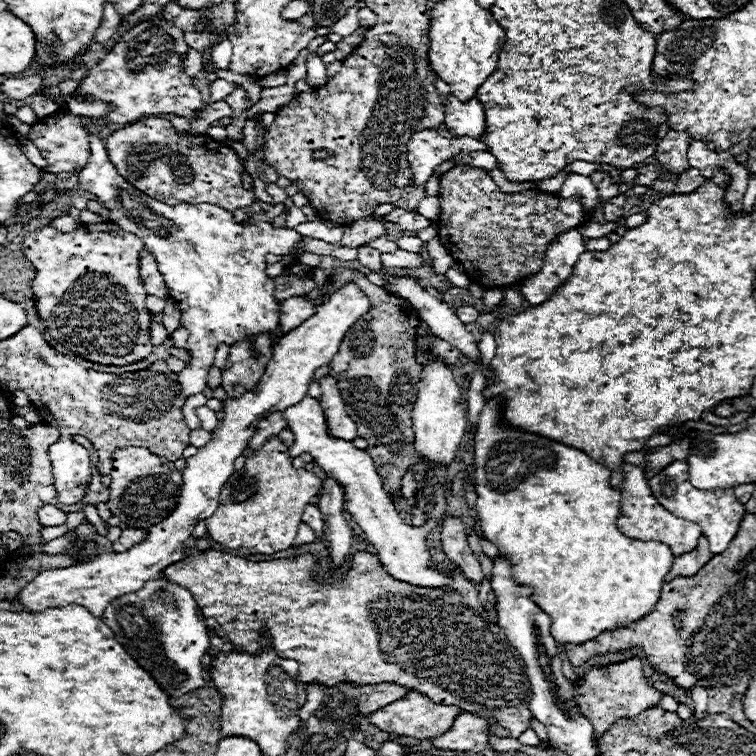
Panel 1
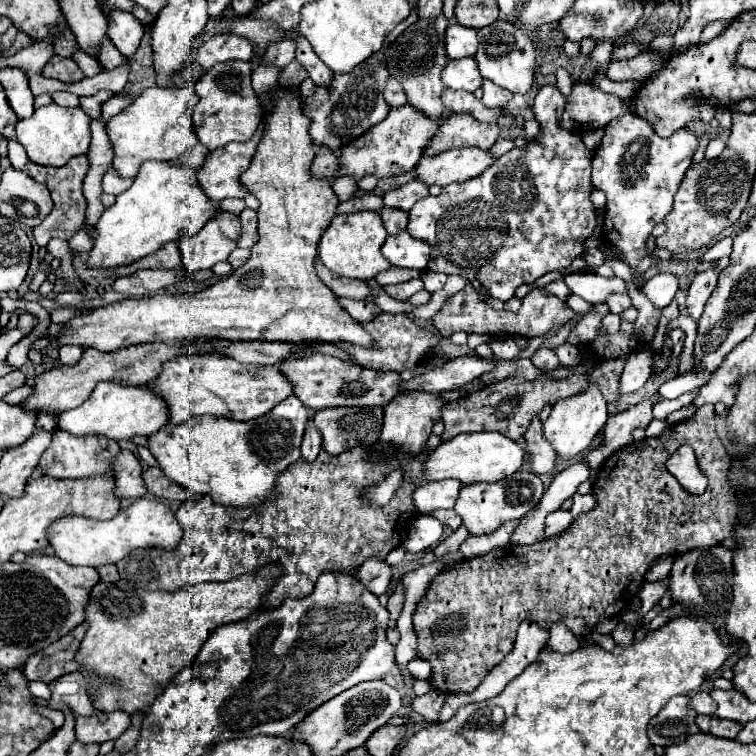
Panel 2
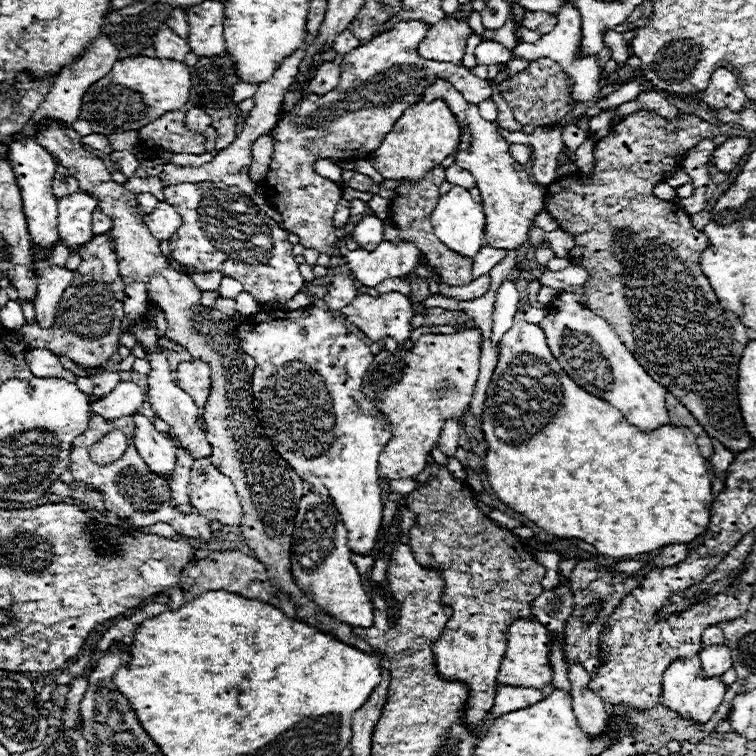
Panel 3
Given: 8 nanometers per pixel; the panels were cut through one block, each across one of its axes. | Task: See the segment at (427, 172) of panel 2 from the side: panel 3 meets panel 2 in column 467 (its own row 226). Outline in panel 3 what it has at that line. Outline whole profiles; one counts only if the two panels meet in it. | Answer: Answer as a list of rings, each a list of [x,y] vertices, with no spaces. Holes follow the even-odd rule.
[[[160,202],[152,214],[144,216],[144,222],[148,224],[152,236],[156,236],[156,240],[162,242],[162,240],[170,240],[176,234],[176,230],[182,224],[182,218],[176,212],[176,208],[172,208],[166,202]]]

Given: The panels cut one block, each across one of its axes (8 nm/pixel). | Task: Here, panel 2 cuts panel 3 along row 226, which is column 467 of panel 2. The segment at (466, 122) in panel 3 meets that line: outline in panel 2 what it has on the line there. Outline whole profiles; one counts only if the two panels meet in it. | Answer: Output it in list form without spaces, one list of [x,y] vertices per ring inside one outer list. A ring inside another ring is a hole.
[[[518,470],[516,474],[504,478],[504,482],[478,482],[478,484],[462,486],[454,509],[460,514],[468,532],[472,536],[480,536],[480,534],[494,532],[496,528],[500,528],[510,520],[522,518],[528,510],[532,510],[540,502],[542,494],[544,494],[542,480],[534,472]]]

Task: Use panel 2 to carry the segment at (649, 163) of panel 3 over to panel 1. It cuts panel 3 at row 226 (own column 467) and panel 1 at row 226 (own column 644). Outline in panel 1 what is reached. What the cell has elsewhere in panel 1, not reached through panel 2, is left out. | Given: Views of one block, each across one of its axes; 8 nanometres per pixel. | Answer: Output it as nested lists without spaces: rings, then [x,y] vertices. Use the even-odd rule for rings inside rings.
[[[454,166],[440,178],[440,242],[462,266],[470,282],[502,290],[540,270],[546,246],[562,232],[584,224],[580,196],[552,196],[538,190],[504,194],[482,168]]]

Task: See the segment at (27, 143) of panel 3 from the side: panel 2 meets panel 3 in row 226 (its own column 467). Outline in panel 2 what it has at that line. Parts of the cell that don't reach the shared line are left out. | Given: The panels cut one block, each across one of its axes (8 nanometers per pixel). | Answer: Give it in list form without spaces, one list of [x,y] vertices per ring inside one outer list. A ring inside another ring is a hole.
[[[452,24],[446,30],[444,44],[446,44],[448,60],[458,60],[458,58],[474,56],[476,48],[478,48],[478,36],[476,36],[474,28]]]

